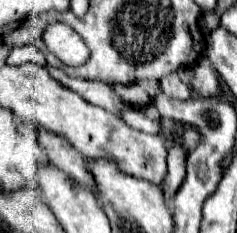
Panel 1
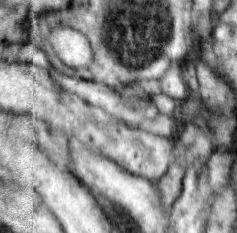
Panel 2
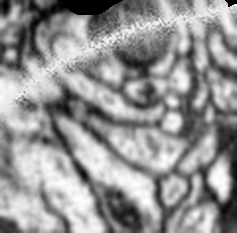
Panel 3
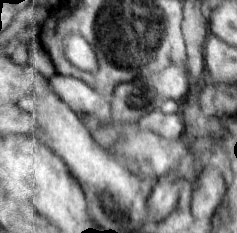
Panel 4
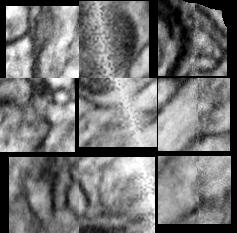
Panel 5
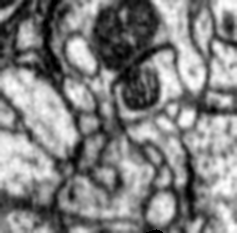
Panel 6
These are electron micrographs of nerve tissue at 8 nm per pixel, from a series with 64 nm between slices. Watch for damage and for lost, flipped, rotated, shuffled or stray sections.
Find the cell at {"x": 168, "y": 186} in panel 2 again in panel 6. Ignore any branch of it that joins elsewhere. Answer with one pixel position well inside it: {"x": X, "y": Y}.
{"x": 162, "y": 209}

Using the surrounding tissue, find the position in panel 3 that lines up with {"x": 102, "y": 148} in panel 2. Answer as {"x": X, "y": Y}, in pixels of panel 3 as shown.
{"x": 109, "y": 145}

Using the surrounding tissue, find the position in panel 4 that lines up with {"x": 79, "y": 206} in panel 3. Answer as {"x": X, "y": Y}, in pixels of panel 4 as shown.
{"x": 72, "y": 209}

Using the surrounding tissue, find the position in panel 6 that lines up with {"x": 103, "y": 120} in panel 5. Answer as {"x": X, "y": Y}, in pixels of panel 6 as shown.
{"x": 132, "y": 136}

